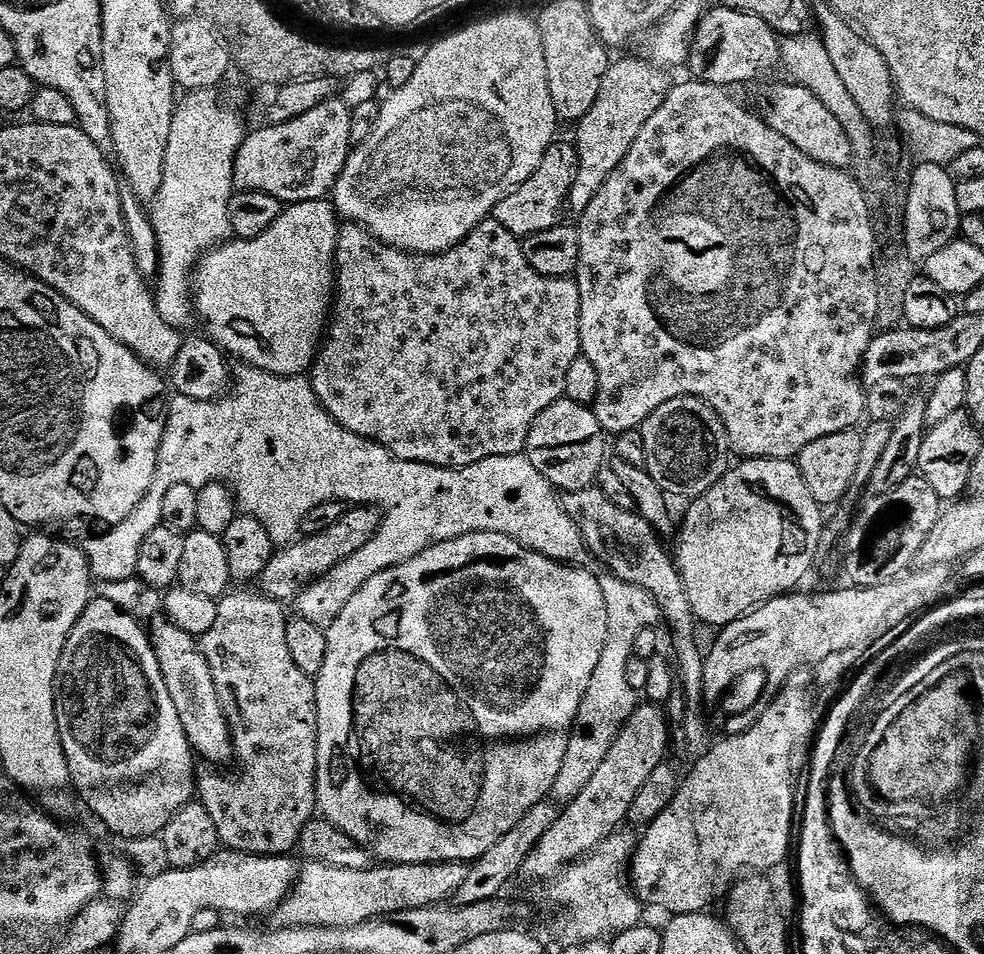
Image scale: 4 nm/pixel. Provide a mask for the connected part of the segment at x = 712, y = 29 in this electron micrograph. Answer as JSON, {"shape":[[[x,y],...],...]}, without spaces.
{"shape":[[[723,6],[711,7],[705,12],[692,39],[692,49],[688,55],[687,71],[704,84],[731,89],[731,84],[748,84],[767,72],[781,67],[781,37],[762,18],[742,14]]]}

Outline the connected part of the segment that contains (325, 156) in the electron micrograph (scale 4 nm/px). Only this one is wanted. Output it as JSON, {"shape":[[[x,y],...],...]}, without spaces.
{"shape":[[[340,98],[330,99],[322,102],[314,110],[310,110],[308,114],[303,114],[302,117],[294,118],[285,124],[271,124],[269,123],[266,128],[260,128],[257,132],[249,131],[244,137],[242,146],[238,150],[236,160],[234,162],[234,170],[232,174],[232,183],[239,191],[242,192],[265,192],[274,198],[278,198],[281,204],[287,206],[289,204],[301,204],[307,200],[322,200],[325,199],[335,189],[338,178],[342,174],[342,170],[346,166],[350,153],[353,151],[354,145],[350,138],[350,122],[352,121],[352,108],[349,105],[344,105]]]}

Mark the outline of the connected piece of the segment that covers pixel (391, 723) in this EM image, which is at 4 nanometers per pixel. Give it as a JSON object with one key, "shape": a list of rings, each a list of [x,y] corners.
{"shape":[[[471,532],[465,536],[459,536],[453,540],[443,540],[441,544],[432,545],[416,557],[408,561],[375,574],[361,589],[358,590],[349,604],[342,610],[340,617],[327,629],[328,649],[326,650],[326,662],[322,666],[316,685],[316,717],[318,718],[318,734],[316,745],[316,803],[323,819],[338,830],[342,830],[354,842],[358,842],[377,861],[389,864],[438,864],[441,862],[475,862],[479,860],[530,806],[534,806],[539,800],[545,799],[551,793],[554,786],[554,778],[558,778],[558,770],[562,770],[562,758],[566,758],[566,746],[572,731],[572,723],[578,714],[578,706],[586,694],[586,686],[590,686],[590,678],[594,674],[594,666],[598,666],[598,658],[602,658],[602,646],[606,646],[606,602],[602,598],[602,586],[589,572],[583,568],[569,566],[558,560],[551,560],[542,554],[525,548],[517,540],[503,536],[497,532]]]}

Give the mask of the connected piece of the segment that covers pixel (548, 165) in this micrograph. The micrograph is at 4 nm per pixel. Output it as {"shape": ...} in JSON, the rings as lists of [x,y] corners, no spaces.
{"shape":[[[553,142],[546,150],[538,170],[534,170],[534,174],[530,174],[530,178],[522,182],[522,186],[518,186],[509,196],[502,198],[502,202],[498,202],[494,213],[495,220],[506,226],[506,230],[510,230],[510,234],[517,238],[525,238],[555,228],[561,223],[560,211],[565,211],[568,195],[579,169],[575,143]]]}

